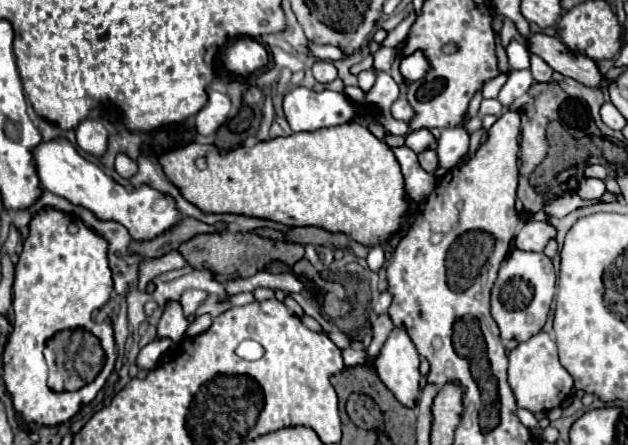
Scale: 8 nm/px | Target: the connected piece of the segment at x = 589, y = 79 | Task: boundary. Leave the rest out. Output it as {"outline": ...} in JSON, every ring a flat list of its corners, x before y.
{"outline":[[538,33,530,37,530,51,540,55,554,71,562,73,564,77,572,77,586,87,600,87,604,83,604,75,600,73,594,59,574,53,568,49,560,39]]}

